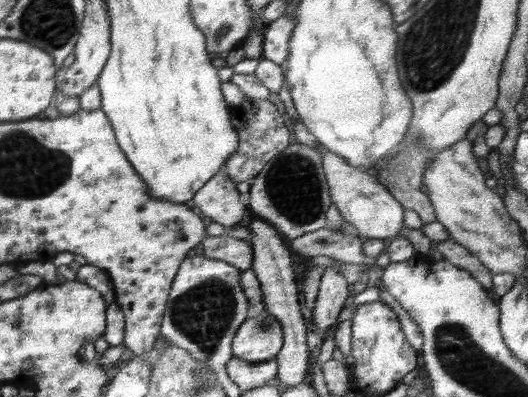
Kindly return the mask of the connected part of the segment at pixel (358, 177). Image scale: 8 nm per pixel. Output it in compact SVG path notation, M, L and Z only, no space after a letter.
M302 121L294 123L294 138L298 143L309 147L315 146L315 144L321 146L317 151L323 158L324 170L326 170L327 179L331 185L332 202L335 202L343 220L350 224L353 231L366 239L383 240L398 236L400 230L405 227L405 208L377 181L376 177L363 169L349 165L341 156L328 150Z

